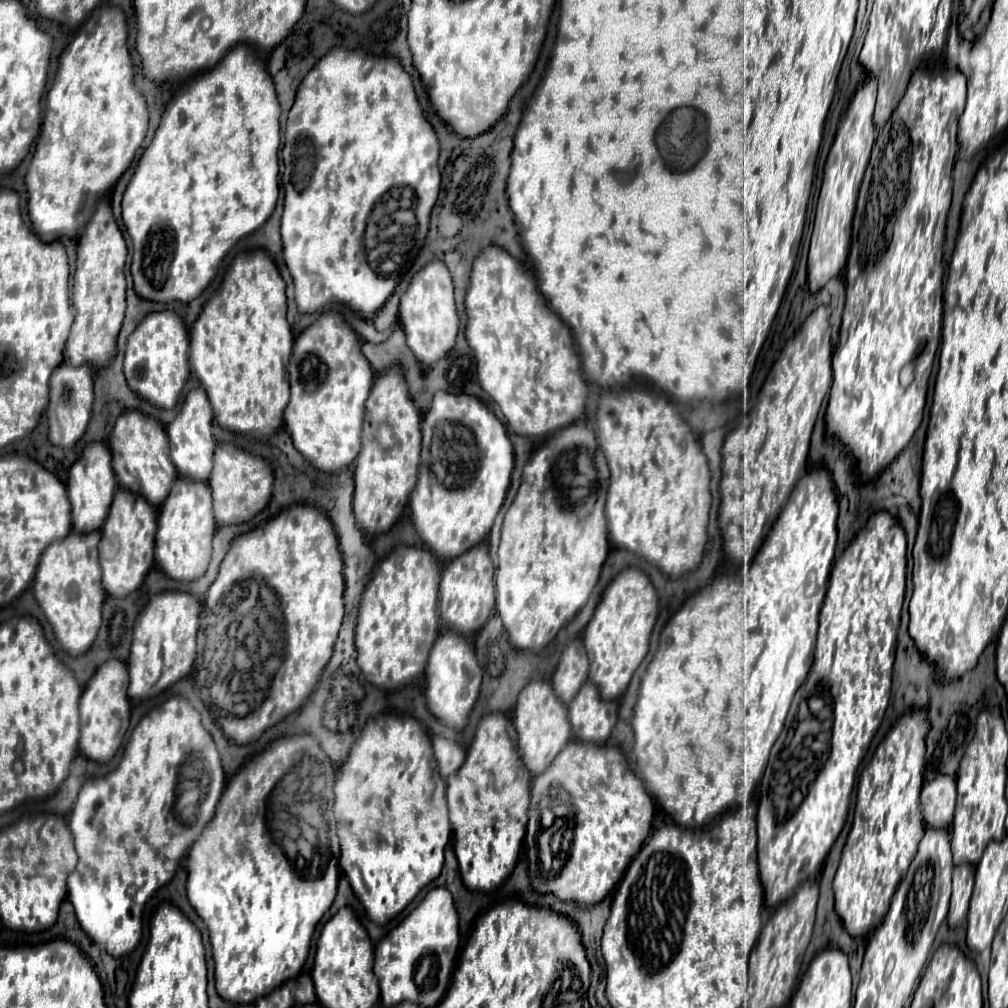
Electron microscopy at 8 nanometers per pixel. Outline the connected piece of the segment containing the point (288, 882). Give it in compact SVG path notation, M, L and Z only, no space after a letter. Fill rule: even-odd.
M302 734L280 738L228 780L214 820L198 836L188 856L188 900L210 932L216 962L216 990L224 1000L234 1004L252 1004L300 974L310 952L316 924L336 898L340 872L338 856L332 854L332 850L339 842L334 832L332 808L330 814L326 814L324 802L312 802L310 794L300 794L302 790L296 788L300 786L296 782L300 774L296 764L300 762L312 762L312 766L316 762L316 766L320 766L322 778L326 778L324 796L328 806L332 806L330 786L334 766L324 756L320 744L312 736ZM302 842L310 844L314 862L296 860ZM312 866L314 876L304 878L314 880L304 880L296 874L304 870L312 872Z

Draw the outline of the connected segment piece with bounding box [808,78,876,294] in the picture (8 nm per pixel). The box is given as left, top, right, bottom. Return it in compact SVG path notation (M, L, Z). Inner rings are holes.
M868 78L858 88L852 104L848 106L848 110L838 126L836 140L832 144L828 160L826 160L824 182L822 182L820 200L816 206L816 220L814 220L814 232L812 232L812 242L810 242L810 254L808 254L808 286L810 286L812 294L818 294L846 266L856 198L858 198L862 176L866 172L870 152L872 152L872 146L876 140L874 122L872 122L874 104L876 104L876 80ZM854 178L856 178L856 188L854 188Z

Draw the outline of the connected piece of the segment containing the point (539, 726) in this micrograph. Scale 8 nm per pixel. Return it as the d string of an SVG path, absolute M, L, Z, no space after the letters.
M546 680L530 682L524 686L514 708L514 726L518 732L518 750L522 754L522 762L526 762L526 768L532 776L542 774L570 742L568 708L556 698L550 682Z

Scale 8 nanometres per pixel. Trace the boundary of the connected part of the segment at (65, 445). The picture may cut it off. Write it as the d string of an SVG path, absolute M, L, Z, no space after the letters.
M60 364L54 370L54 374L50 378L50 406L46 412L48 414L48 440L52 446L70 450L76 446L76 442L86 432L88 420L90 420L90 410L92 410L92 400L94 400L94 392L92 392L94 378L92 376L94 374L88 366L74 368L70 364Z

